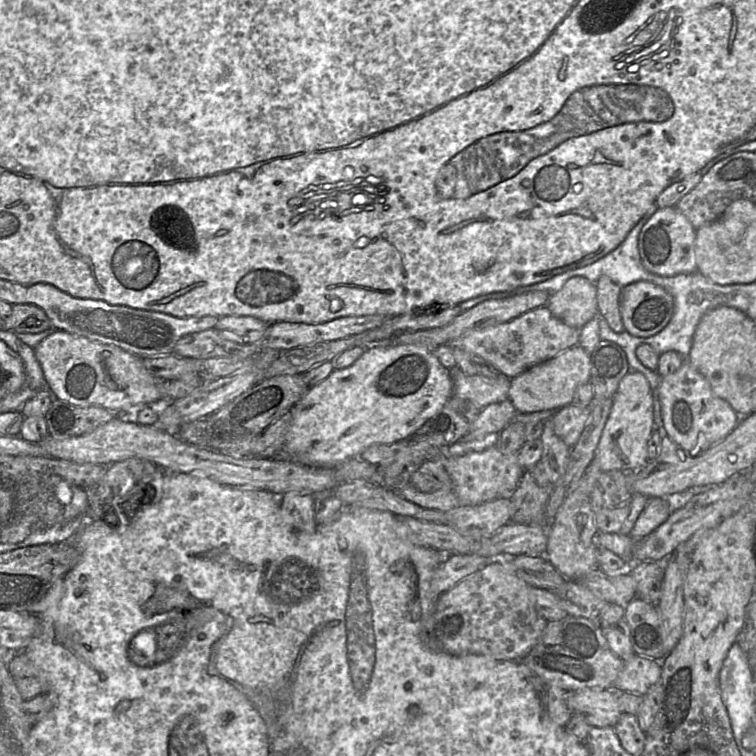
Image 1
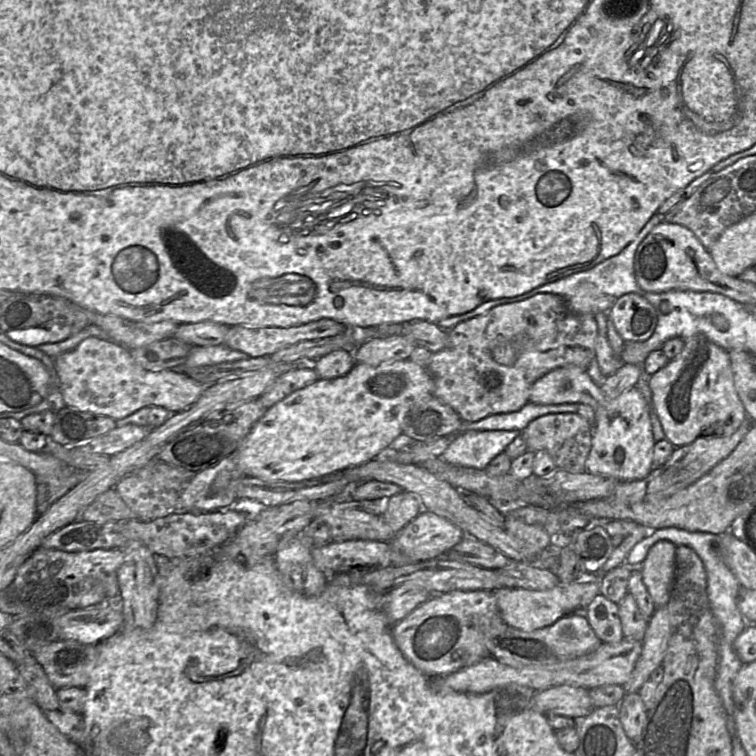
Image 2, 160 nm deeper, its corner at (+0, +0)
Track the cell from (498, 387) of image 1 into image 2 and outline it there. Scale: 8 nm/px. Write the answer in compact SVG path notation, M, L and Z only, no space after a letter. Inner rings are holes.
M539 293L519 302L513 302L508 304L502 304L492 308L491 310L471 318L467 321L458 323L453 328L447 331L448 344L447 346L438 352L434 352L430 359L430 362L426 366L426 370L429 373L433 382L433 396L442 401L446 405L450 406L464 422L476 422L489 415L509 413L520 410L529 402L530 390L532 385L542 376L547 374L553 369L565 366L577 366L587 370L590 362L595 358L595 343L598 336L597 322L593 314L576 314L569 310L565 302L564 297L561 297L552 293ZM500 344L510 344L517 353L517 360L512 366L505 366L497 363L491 354L492 349Z

